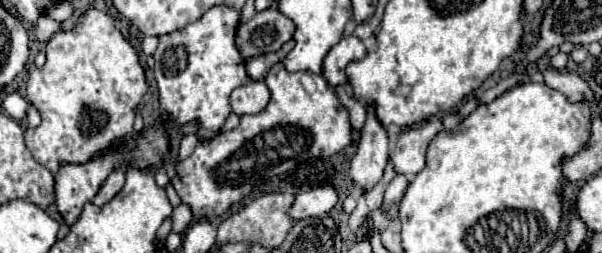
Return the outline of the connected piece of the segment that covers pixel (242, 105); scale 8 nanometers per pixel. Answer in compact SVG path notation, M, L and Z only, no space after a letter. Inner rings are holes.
M250 81L230 95L232 101L232 113L236 115L254 115L260 113L270 103L270 89L262 81Z

